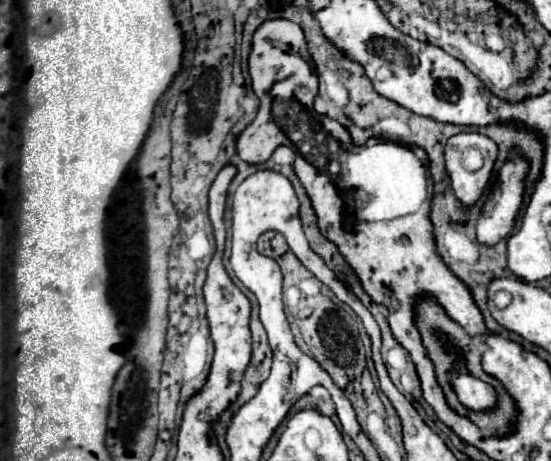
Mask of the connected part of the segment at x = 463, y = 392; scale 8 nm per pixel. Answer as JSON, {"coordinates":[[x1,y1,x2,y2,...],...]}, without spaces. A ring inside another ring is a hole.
{"coordinates":[[457,360,455,363,455,375,453,376,453,387,459,395,459,401,473,409,473,411,487,411,495,405,495,391,491,385,471,377,465,369,463,363]]}

